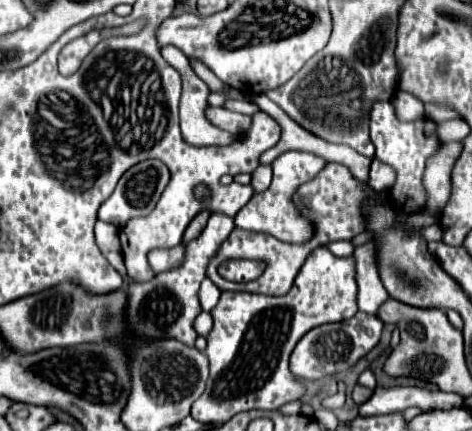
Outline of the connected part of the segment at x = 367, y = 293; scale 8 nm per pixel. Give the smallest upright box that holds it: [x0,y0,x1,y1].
[354,246,390,314]

